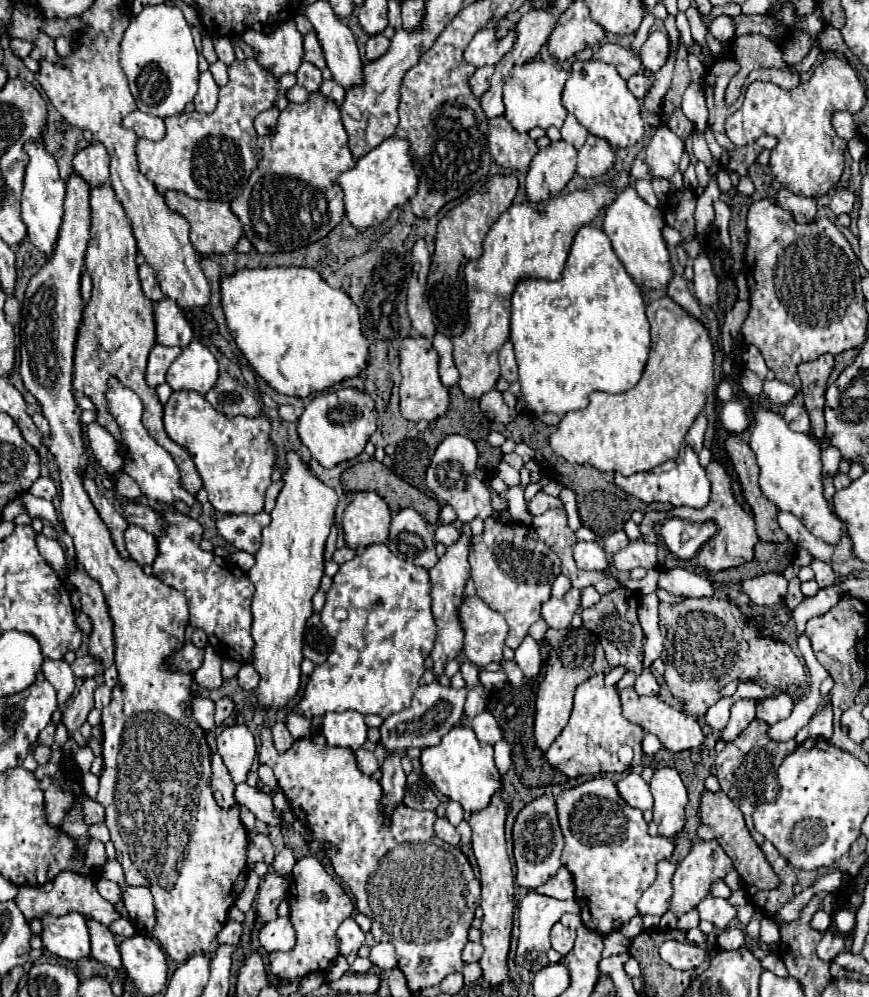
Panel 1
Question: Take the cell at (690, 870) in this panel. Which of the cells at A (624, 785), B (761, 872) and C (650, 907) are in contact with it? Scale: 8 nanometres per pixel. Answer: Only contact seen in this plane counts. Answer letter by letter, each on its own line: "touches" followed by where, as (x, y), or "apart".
A: apart
B: touches (726, 852)
C: touches (672, 887)

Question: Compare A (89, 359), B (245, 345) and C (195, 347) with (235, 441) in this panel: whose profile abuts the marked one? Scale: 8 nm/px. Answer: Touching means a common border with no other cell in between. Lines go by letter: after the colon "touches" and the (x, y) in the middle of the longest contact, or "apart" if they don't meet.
A: touches (181, 446)
B: apart
C: touches (189, 390)

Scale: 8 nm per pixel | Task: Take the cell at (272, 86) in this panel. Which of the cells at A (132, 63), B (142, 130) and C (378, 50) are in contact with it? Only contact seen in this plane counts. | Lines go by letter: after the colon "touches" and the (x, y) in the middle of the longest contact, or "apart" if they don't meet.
A: touches (174, 114)
B: touches (156, 140)
C: apart

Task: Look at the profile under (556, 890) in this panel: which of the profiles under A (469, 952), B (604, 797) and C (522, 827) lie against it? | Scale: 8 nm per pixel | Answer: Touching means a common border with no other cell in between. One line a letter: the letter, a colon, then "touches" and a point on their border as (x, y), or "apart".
A: apart
B: touches (572, 877)
C: touches (549, 879)

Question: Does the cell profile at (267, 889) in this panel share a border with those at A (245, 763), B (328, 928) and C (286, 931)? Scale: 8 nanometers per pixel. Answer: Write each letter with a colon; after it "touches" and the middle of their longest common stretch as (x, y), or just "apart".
A: apart
B: touches (287, 887)
C: touches (263, 925)

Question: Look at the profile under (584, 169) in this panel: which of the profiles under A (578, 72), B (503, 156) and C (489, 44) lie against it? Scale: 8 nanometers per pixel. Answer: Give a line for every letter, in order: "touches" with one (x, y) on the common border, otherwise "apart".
A: touches (604, 139)
B: apart
C: apart

